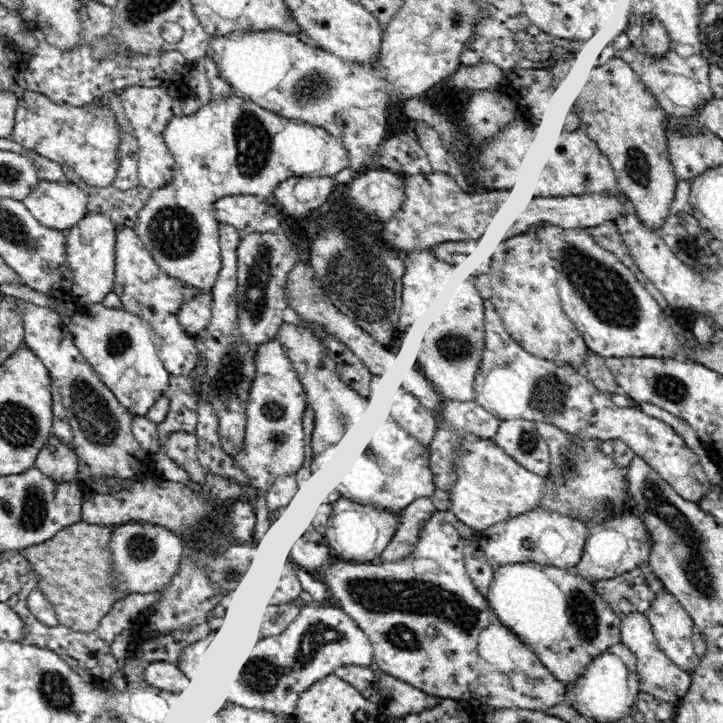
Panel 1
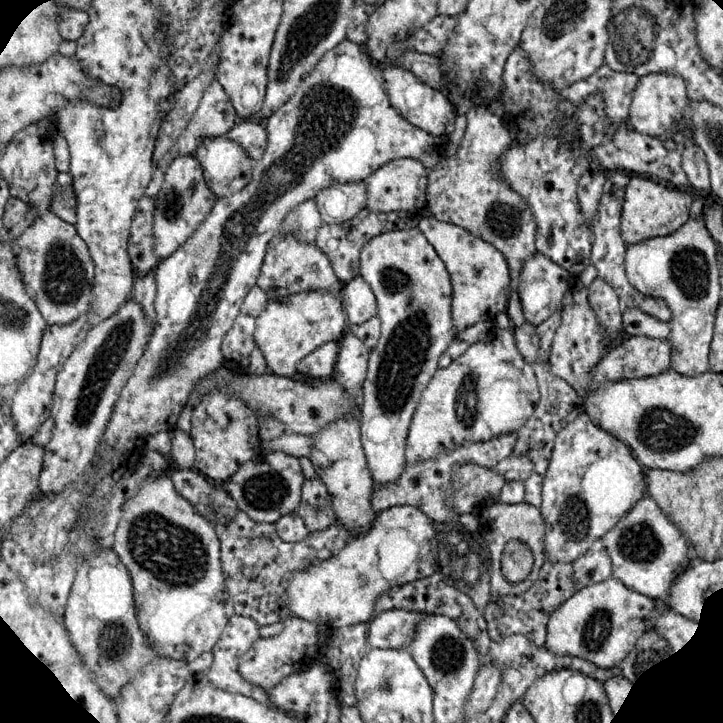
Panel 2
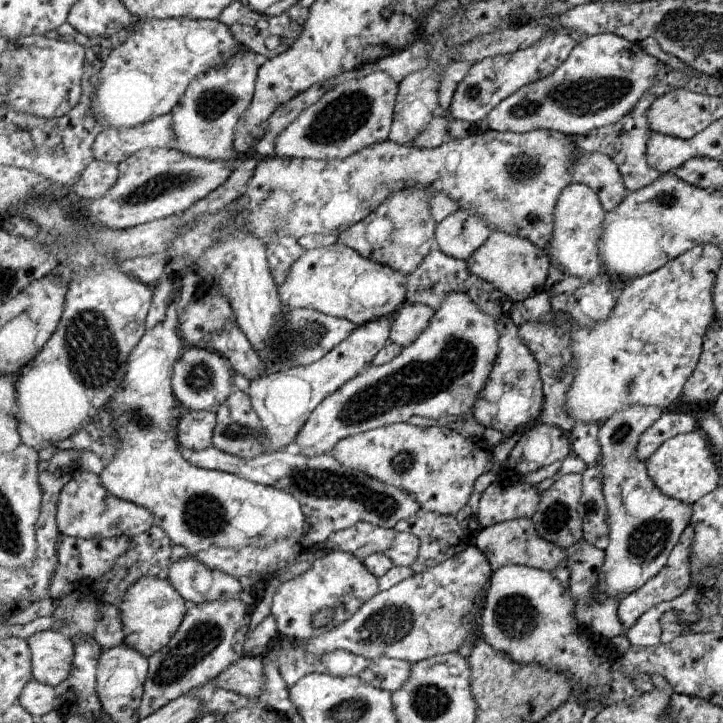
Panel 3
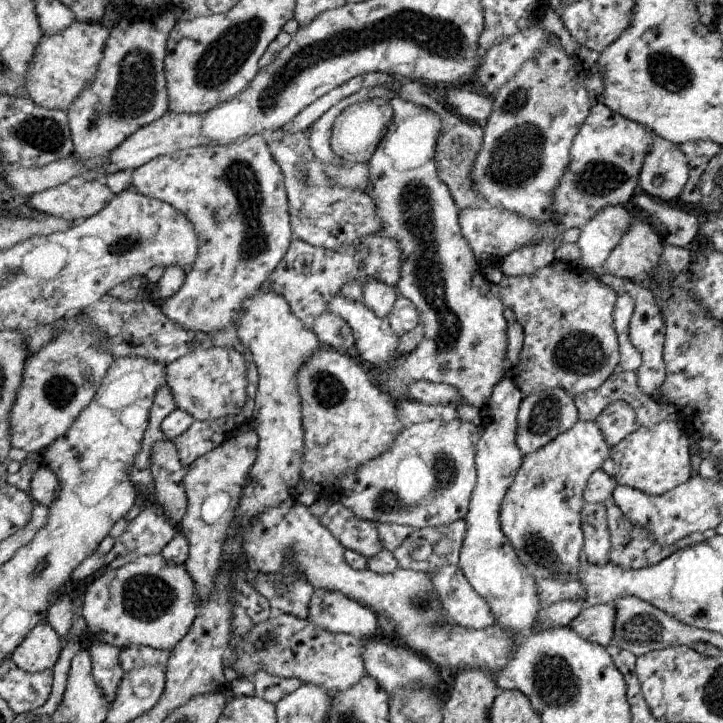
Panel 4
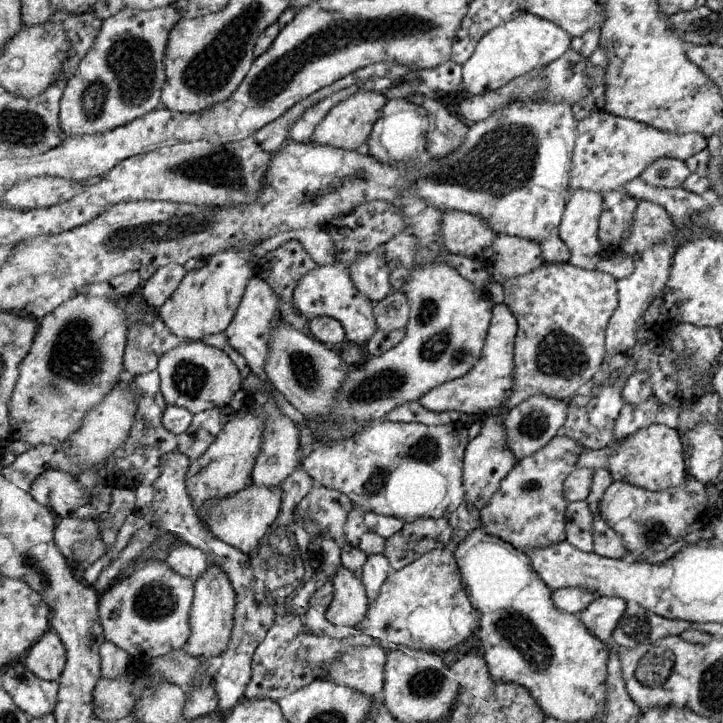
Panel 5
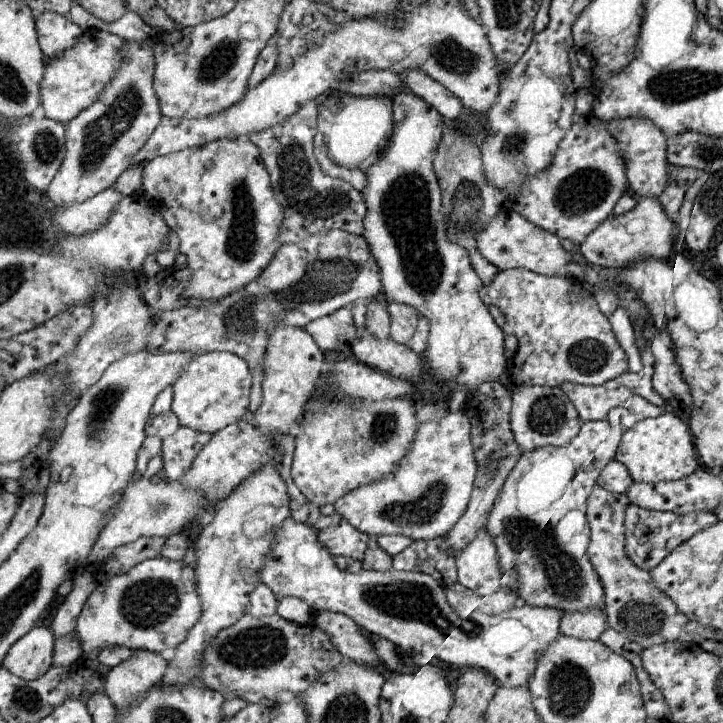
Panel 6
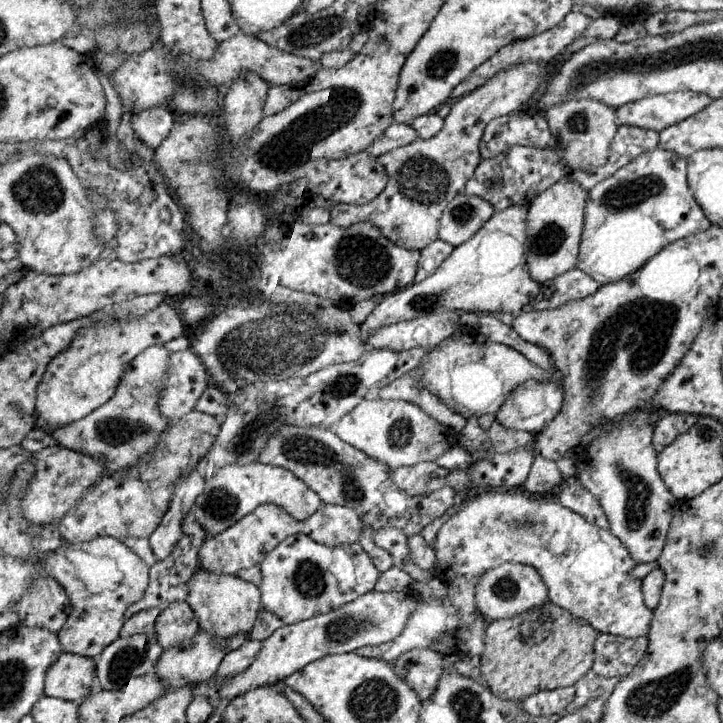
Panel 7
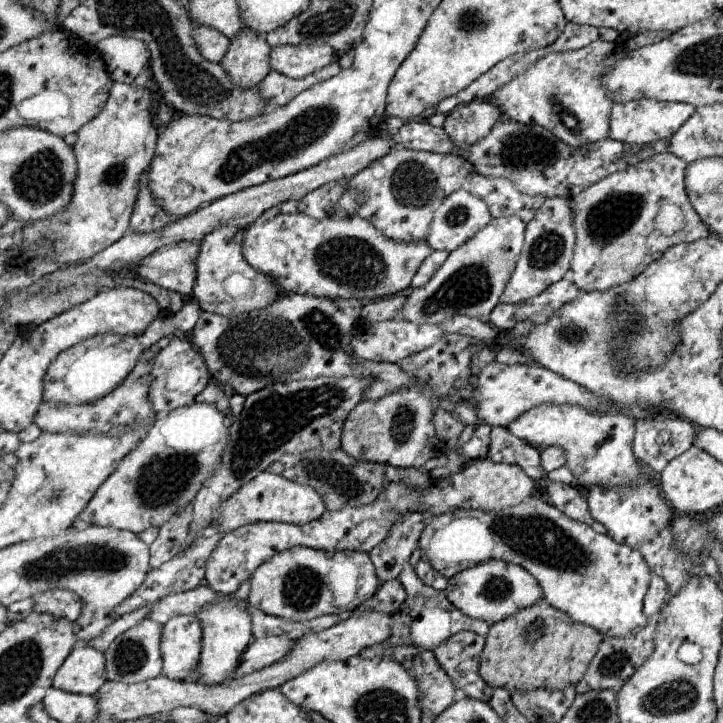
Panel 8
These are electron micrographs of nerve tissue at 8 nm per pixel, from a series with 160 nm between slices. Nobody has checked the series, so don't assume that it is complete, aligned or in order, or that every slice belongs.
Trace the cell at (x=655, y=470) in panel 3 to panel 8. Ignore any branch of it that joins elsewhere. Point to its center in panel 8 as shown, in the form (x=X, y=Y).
(x=695, y=482)

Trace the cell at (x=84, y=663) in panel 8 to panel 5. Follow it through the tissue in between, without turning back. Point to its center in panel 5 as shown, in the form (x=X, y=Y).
(x=49, y=659)

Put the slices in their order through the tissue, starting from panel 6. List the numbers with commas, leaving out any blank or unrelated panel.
6, 4, 5, 2, 3, 1, 7, 8

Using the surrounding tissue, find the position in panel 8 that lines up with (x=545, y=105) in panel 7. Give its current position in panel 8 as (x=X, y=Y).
(x=542, y=113)

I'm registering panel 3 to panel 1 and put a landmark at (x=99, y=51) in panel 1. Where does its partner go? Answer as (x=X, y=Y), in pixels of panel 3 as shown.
(x=20, y=547)

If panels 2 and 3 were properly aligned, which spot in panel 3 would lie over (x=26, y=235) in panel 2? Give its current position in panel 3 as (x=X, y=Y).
(x=221, y=31)

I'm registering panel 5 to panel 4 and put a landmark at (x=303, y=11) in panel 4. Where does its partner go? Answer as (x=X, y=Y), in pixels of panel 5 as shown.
(x=294, y=7)

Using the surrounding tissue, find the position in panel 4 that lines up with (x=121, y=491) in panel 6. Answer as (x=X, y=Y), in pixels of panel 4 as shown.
(x=125, y=484)

